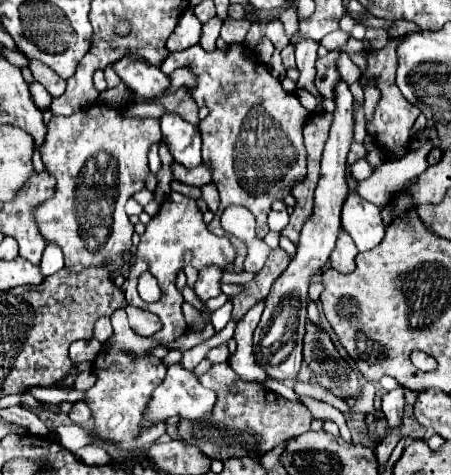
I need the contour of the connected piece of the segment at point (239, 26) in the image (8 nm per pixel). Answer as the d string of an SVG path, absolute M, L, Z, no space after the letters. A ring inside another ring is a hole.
M247 18L235 20L235 22L229 20L229 22L223 22L220 37L229 44L243 43L247 30L249 30L249 20Z

